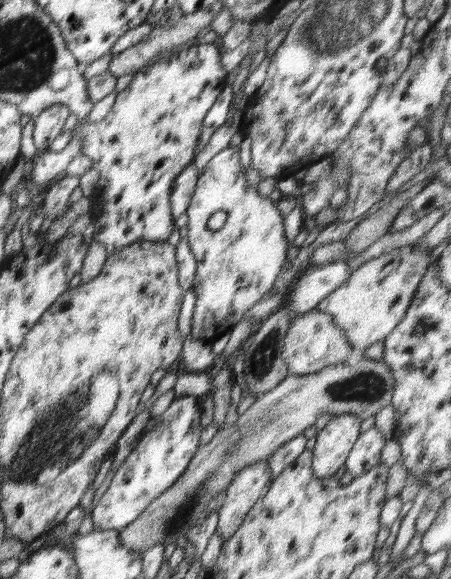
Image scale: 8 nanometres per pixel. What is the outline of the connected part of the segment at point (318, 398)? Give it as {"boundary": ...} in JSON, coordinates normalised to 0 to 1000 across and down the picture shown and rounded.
{"boundary":[[[794,618],[727,630],[692,646],[650,646],[623,656],[601,675],[572,682],[554,705],[514,731],[488,741],[459,767],[446,767],[406,820],[341,862],[299,900],[264,919],[268,943],[308,955],[346,940],[390,940],[432,907],[446,907],[472,870],[528,813],[588,796],[630,765],[696,734],[712,717],[787,715],[800,727],[869,699],[874,655],[869,637],[840,622]]]}

